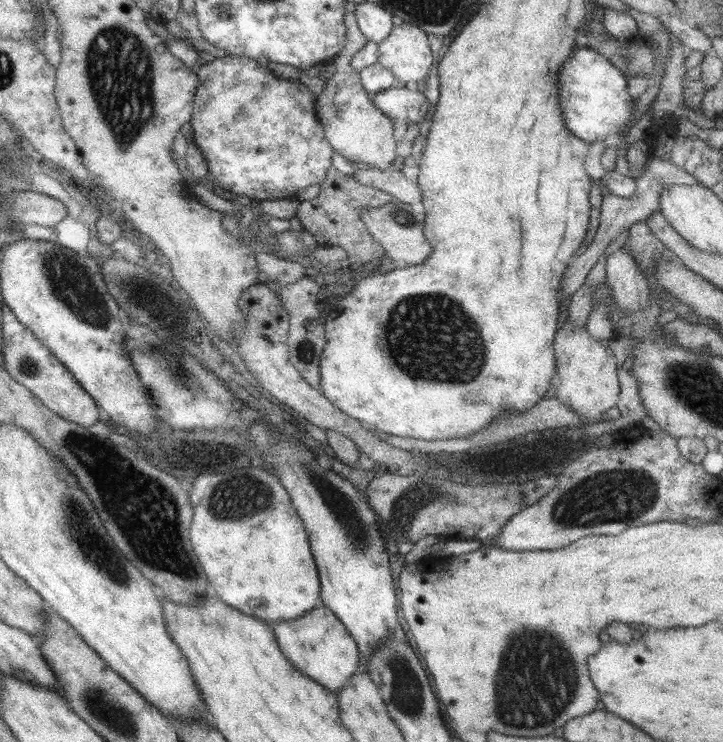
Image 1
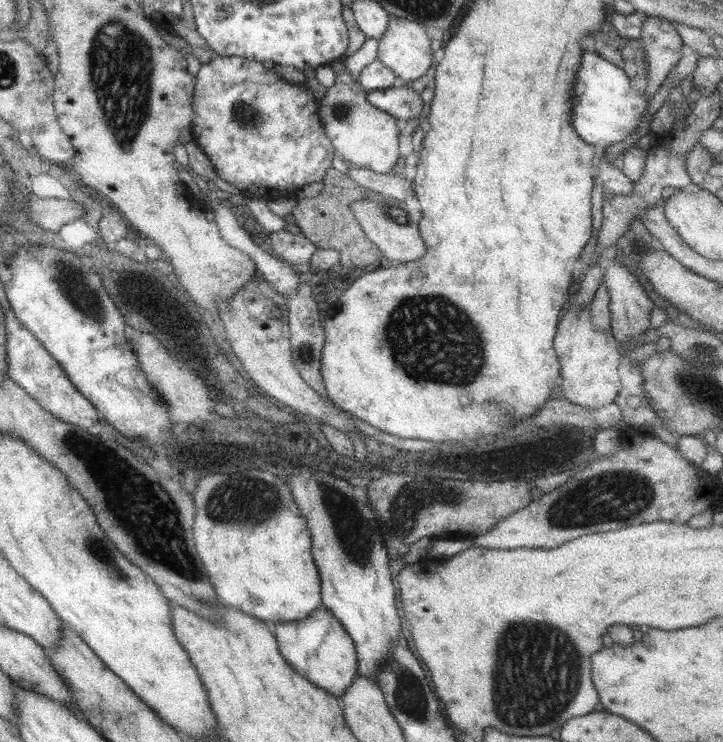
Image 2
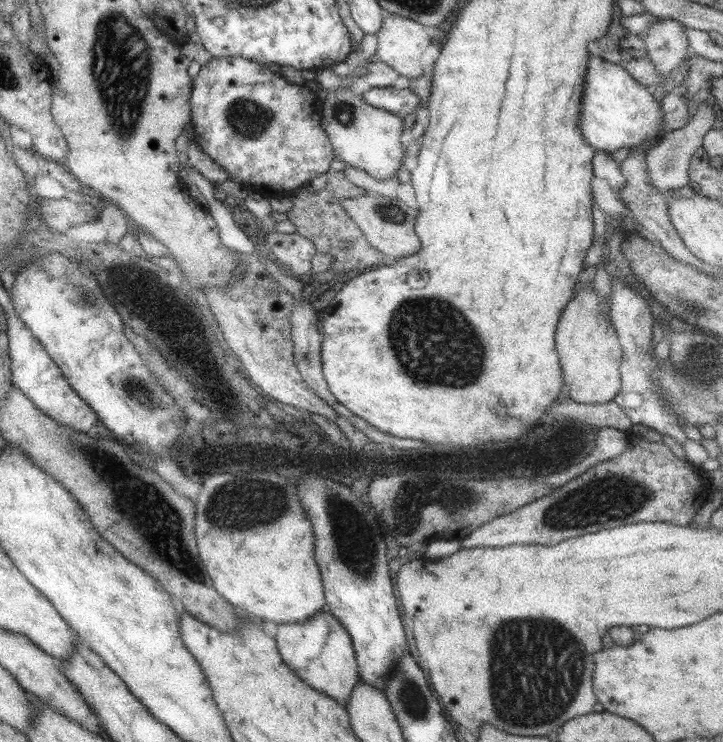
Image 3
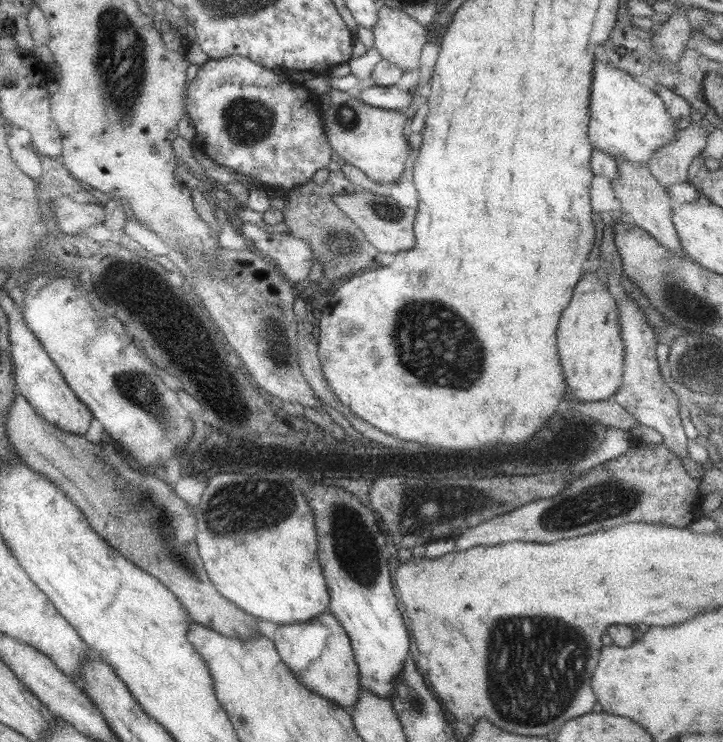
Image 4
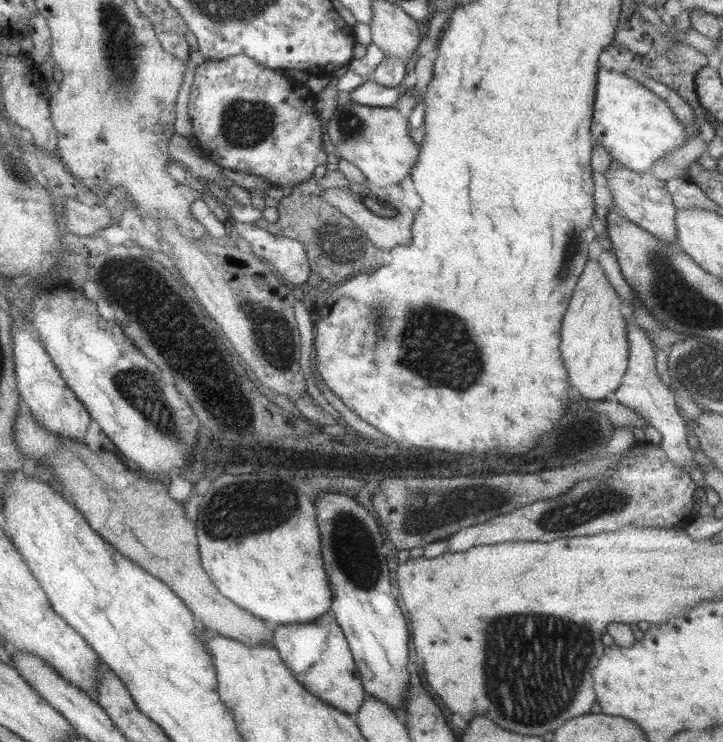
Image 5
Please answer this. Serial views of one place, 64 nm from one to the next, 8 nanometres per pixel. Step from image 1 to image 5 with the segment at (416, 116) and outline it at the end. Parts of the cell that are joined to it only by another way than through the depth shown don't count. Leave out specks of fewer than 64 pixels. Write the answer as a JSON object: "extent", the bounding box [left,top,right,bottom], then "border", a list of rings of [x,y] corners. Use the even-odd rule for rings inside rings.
{"extent":[349,78,403,107],"border":[[[367,78],[358,88],[355,88],[349,93],[352,102],[356,104],[363,104],[370,107],[390,107],[394,106],[394,103],[403,94],[400,93],[398,87],[388,88],[378,84],[376,81],[372,81]]]}

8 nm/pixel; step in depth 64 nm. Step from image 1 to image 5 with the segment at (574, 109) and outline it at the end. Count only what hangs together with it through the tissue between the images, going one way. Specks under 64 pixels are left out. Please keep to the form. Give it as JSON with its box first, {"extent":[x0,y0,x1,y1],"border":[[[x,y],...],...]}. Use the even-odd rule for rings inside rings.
{"extent":[591,67,691,172],"border":[[[599,67],[596,94],[593,111],[591,133],[593,143],[601,144],[608,149],[613,160],[622,167],[634,172],[651,171],[652,165],[673,150],[678,150],[689,139],[691,130],[688,130],[675,115],[675,112],[655,92],[648,90],[633,75],[621,73],[619,70],[606,71]]]}

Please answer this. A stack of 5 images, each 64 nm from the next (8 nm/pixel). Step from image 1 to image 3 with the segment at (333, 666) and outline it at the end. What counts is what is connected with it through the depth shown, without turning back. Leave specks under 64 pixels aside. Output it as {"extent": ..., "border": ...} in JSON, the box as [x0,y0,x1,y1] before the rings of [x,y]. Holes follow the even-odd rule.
{"extent":[276,610,361,704],"border":[[[327,610],[301,623],[278,624],[276,637],[283,661],[310,687],[346,704],[361,680],[349,632]]]}

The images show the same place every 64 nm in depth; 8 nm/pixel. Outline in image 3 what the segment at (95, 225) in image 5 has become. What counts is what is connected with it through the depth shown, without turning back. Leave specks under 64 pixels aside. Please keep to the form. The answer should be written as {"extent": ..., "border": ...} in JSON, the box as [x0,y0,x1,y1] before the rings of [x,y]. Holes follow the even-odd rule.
{"extent":[39,199,97,234],"border":[[[43,199],[39,202],[40,214],[50,228],[65,234],[76,224],[94,222],[97,212],[91,203],[76,203],[70,199]]]}

